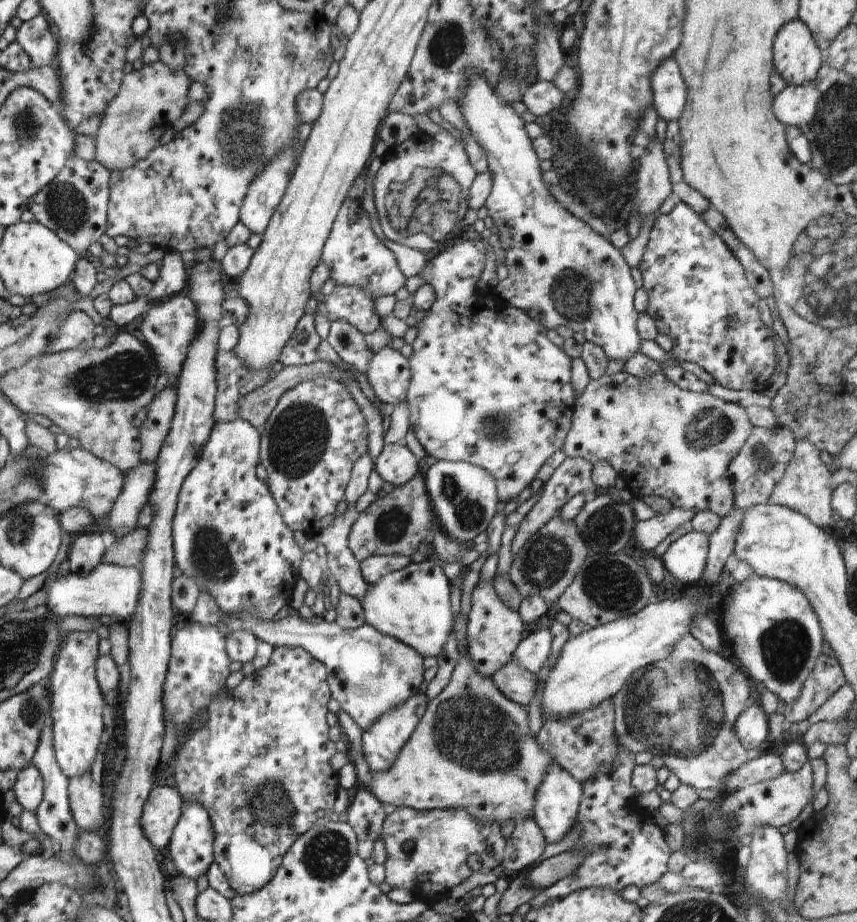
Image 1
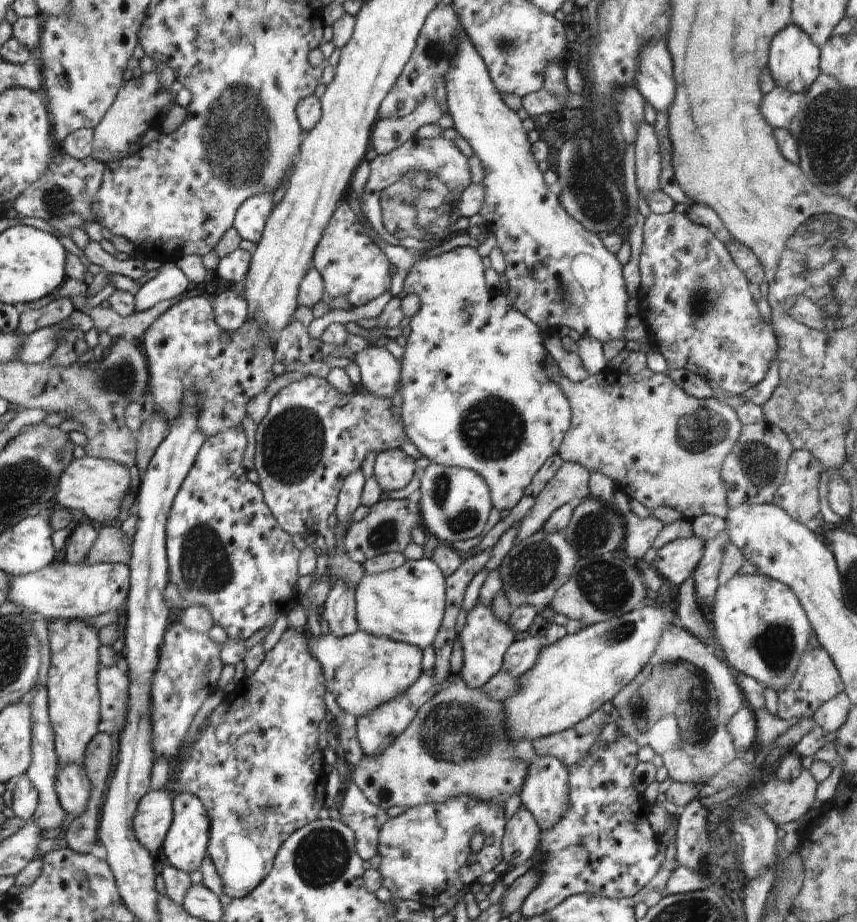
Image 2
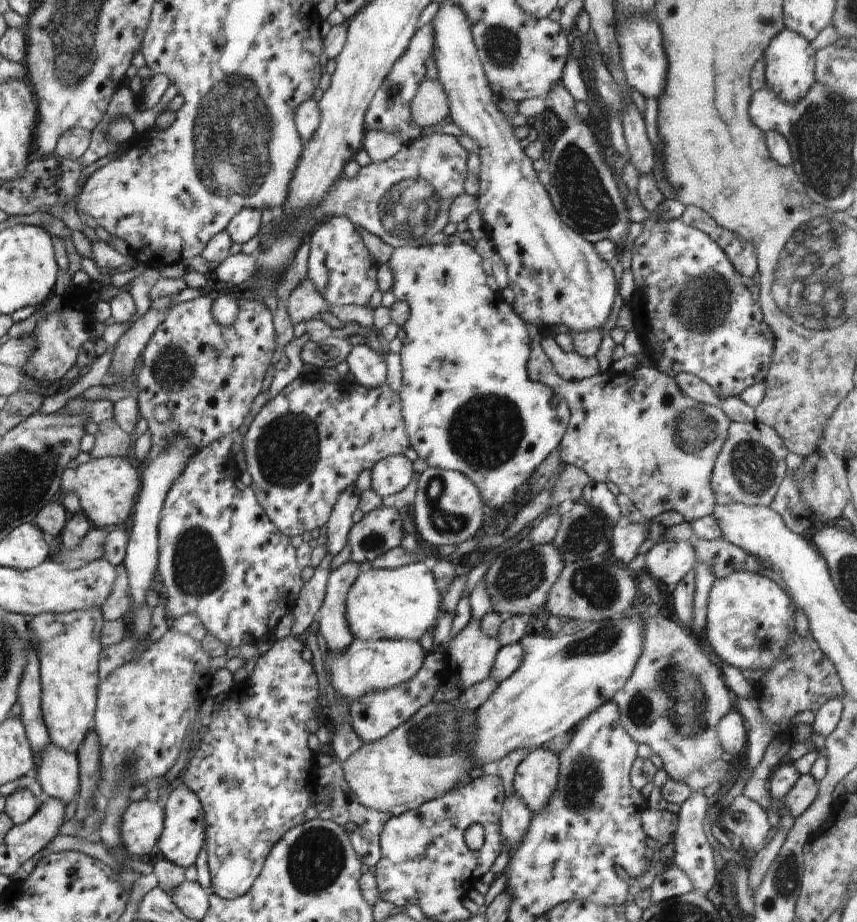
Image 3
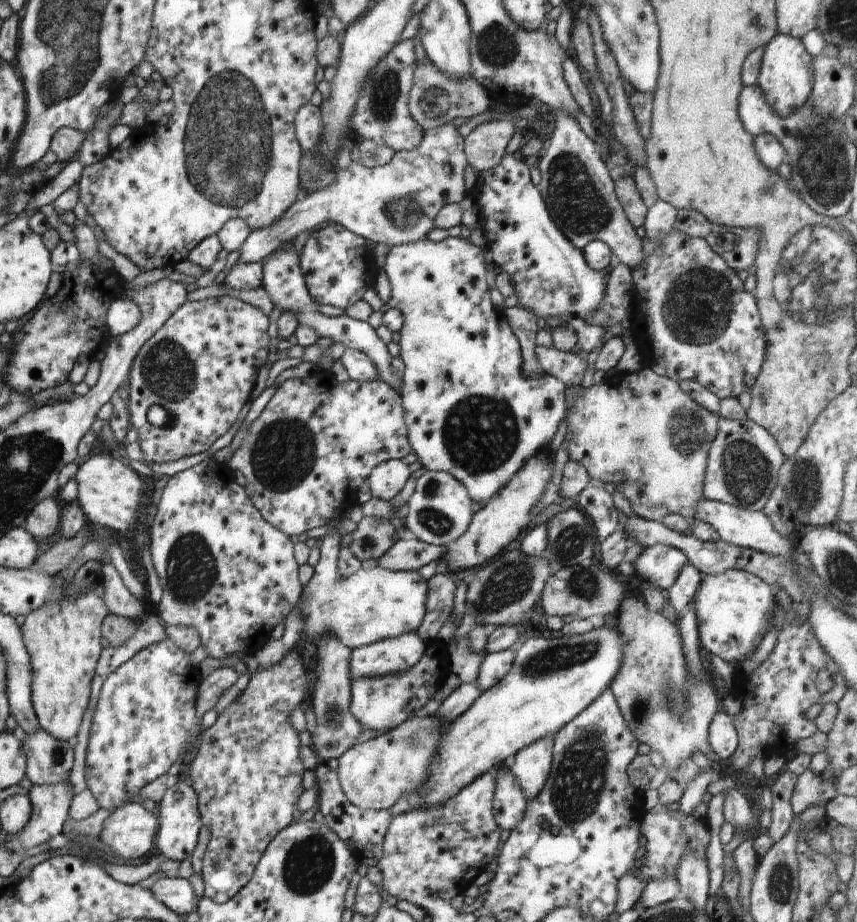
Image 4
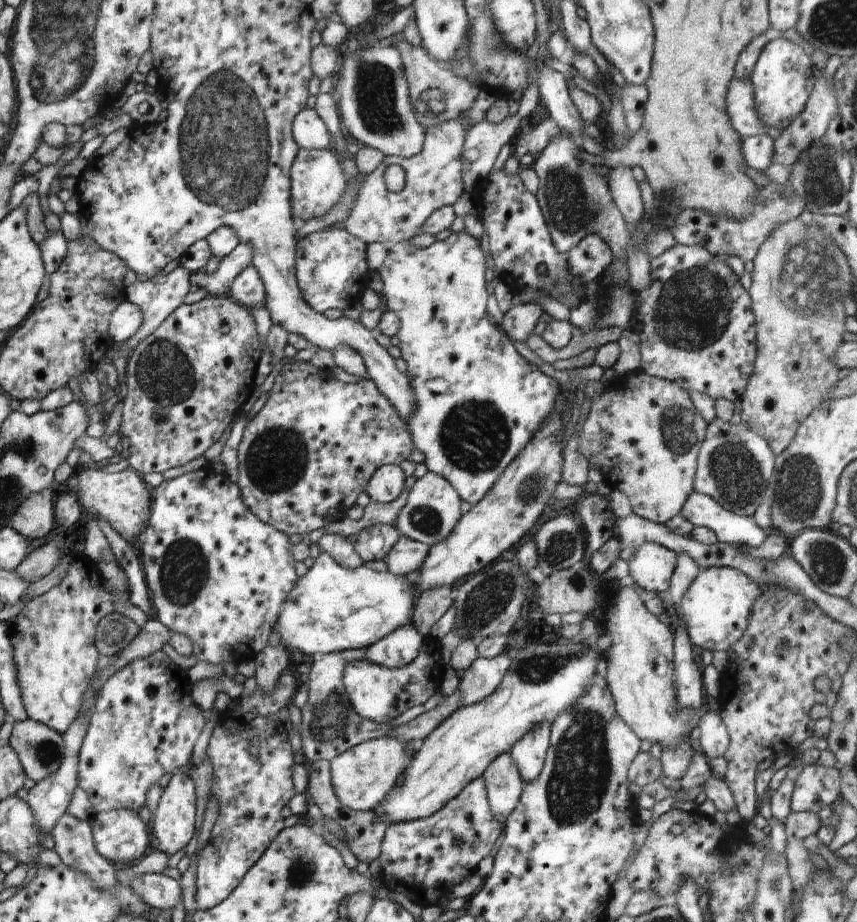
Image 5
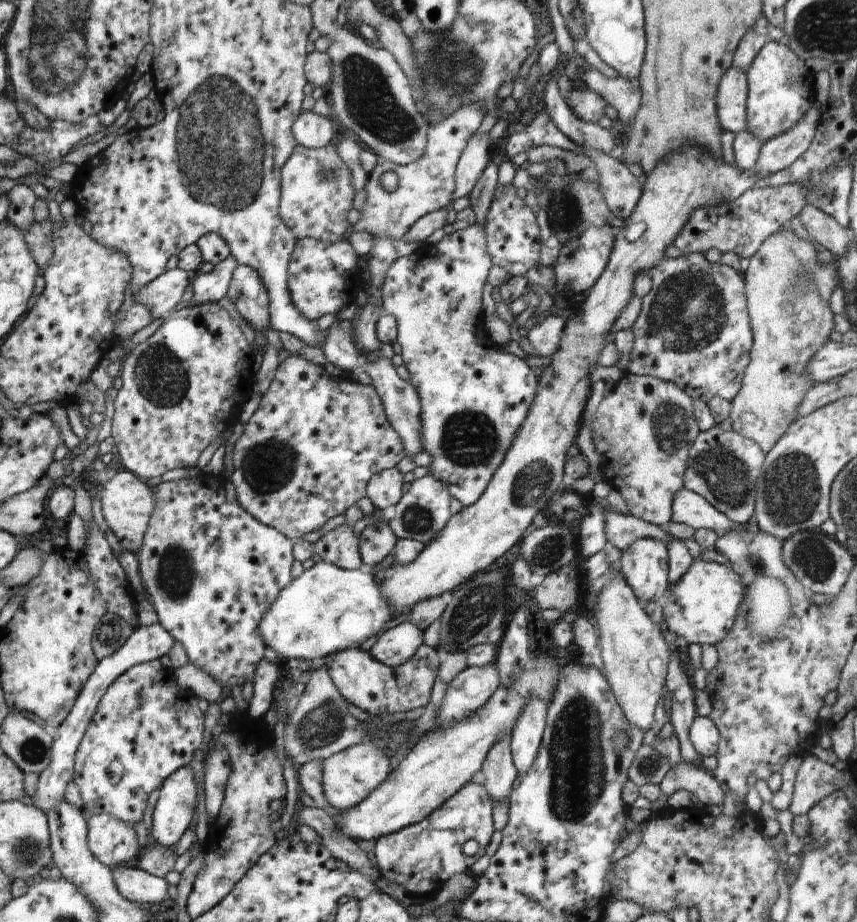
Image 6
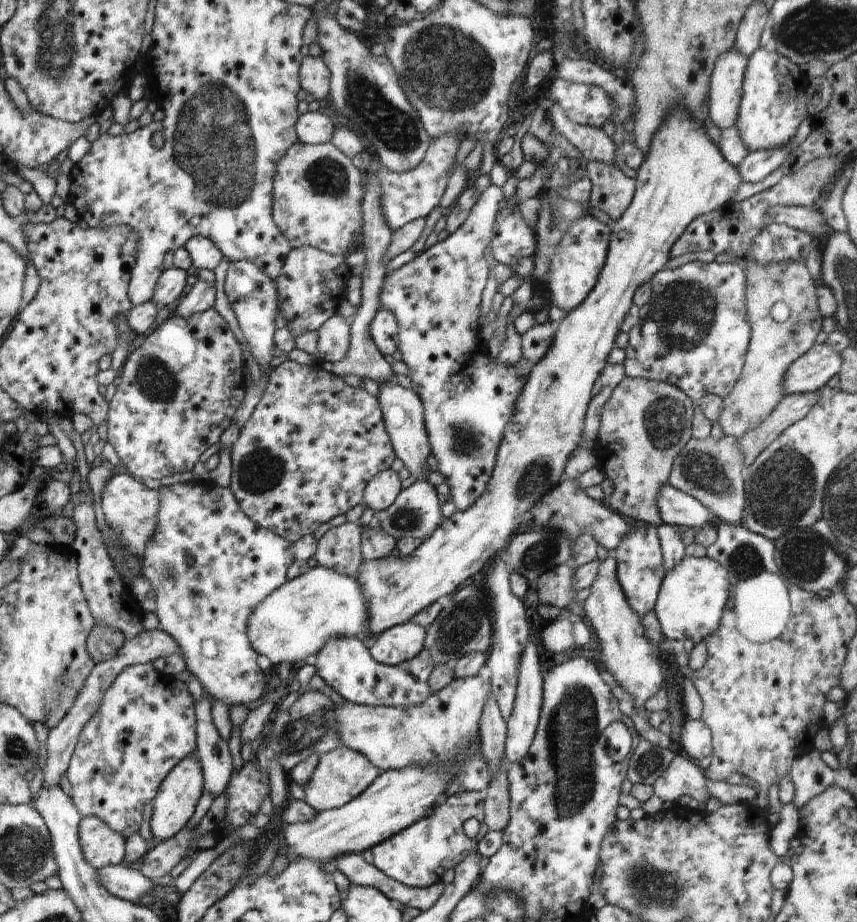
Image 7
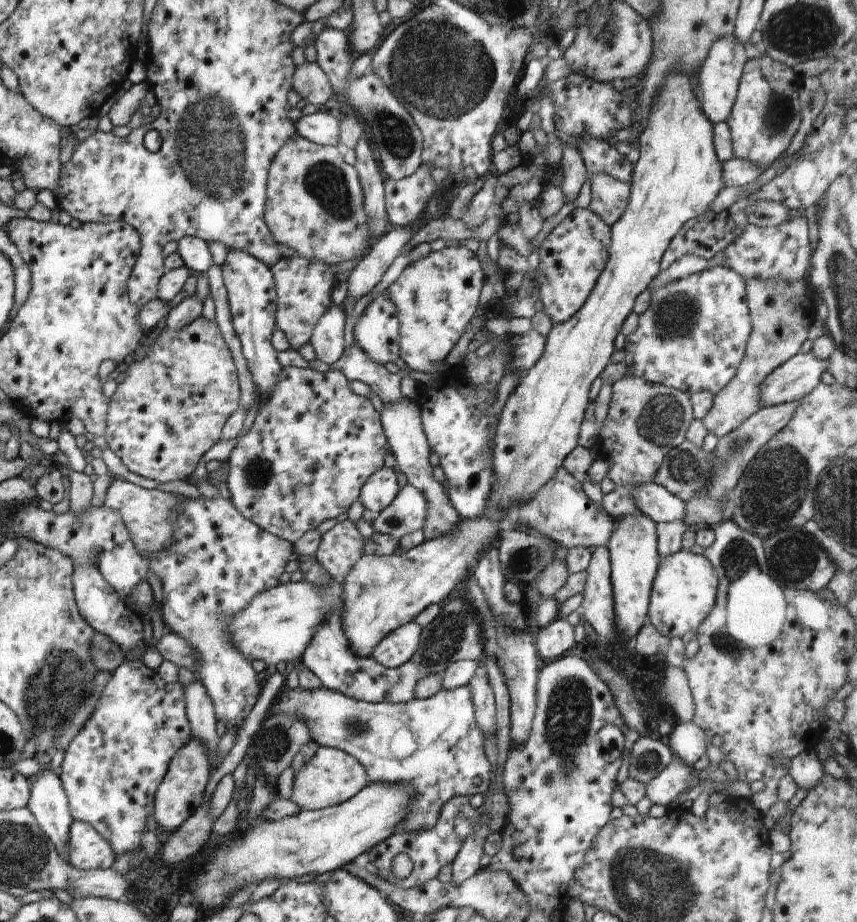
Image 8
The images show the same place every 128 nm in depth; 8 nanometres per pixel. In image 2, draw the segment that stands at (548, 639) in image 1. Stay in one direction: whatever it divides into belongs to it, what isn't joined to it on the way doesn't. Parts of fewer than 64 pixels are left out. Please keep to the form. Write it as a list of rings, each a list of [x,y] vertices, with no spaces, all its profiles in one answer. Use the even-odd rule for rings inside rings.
[[[526,636],[522,640],[515,640],[504,653],[502,669],[512,677],[519,679],[533,667],[538,653],[545,647],[546,638]]]

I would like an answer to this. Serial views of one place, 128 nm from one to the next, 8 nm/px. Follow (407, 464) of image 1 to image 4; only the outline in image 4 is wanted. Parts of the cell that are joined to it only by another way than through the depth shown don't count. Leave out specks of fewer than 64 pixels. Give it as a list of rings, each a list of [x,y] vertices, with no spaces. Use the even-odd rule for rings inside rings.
[[[400,459],[387,460],[377,464],[367,478],[370,481],[370,490],[374,498],[391,501],[398,497],[398,492],[410,478],[408,465]]]

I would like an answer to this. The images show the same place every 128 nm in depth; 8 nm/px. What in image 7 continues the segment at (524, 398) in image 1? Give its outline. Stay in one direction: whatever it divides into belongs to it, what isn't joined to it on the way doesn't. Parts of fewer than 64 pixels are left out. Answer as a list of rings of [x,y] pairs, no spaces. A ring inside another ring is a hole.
[[[494,184],[488,186],[470,210],[466,222],[454,234],[420,252],[408,264],[385,277],[380,296],[381,307],[392,312],[396,318],[398,350],[410,372],[411,390],[418,394],[422,402],[431,453],[438,461],[438,472],[444,475],[450,487],[456,511],[464,511],[474,505],[486,489],[495,468],[504,428],[512,418],[515,402],[526,384],[527,376],[517,374],[516,364],[496,364],[486,351],[486,343],[478,337],[482,293],[491,269],[484,252],[492,240],[492,226],[497,213],[506,203],[500,188]]]

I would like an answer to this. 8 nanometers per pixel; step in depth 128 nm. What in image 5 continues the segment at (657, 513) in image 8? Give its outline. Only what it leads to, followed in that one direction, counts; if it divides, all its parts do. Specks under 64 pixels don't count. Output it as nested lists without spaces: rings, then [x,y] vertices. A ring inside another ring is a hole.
[[[692,491],[686,498],[684,506],[679,512],[693,527],[706,527],[717,534],[720,542],[728,543],[739,547],[759,547],[768,536],[768,531],[763,531],[752,517],[743,517],[736,513],[722,508],[710,496]]]

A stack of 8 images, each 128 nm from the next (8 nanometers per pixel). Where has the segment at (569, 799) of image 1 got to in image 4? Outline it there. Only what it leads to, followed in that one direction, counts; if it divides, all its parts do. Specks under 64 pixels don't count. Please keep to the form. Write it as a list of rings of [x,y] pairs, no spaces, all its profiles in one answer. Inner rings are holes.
[[[548,735],[527,744],[514,755],[514,761],[509,764],[527,801],[537,797],[548,778],[554,741],[554,736]]]

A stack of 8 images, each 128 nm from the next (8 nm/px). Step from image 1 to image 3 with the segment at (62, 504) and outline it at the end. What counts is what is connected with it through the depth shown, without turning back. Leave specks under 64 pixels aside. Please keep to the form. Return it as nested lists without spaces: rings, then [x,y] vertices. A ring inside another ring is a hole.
[[[100,457],[90,459],[79,464],[77,468],[70,469],[62,476],[62,490],[65,493],[74,491],[79,496],[81,511],[88,517],[92,524],[98,528],[118,526],[124,524],[137,502],[136,496],[141,489],[139,472],[130,466],[124,457]]]

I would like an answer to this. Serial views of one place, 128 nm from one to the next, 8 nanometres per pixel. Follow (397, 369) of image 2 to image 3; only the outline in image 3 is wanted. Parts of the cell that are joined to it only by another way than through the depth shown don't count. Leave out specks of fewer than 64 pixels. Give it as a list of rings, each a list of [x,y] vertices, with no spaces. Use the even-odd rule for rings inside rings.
[[[352,346],[345,358],[354,382],[366,388],[374,388],[386,383],[387,364],[385,354],[374,352],[369,346]]]

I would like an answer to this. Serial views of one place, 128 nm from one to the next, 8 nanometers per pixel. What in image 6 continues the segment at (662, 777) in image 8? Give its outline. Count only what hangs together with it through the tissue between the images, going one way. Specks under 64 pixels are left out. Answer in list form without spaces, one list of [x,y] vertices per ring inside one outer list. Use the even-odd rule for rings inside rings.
[[[680,761],[672,767],[659,782],[665,797],[672,796],[677,790],[695,794],[704,808],[711,804],[722,804],[724,792],[712,773],[701,765]]]

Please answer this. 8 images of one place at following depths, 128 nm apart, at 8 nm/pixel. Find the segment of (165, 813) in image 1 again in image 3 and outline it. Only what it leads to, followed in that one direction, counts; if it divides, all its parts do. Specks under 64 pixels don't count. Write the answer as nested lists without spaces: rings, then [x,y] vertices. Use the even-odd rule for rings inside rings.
[[[147,798],[130,802],[122,816],[121,840],[132,858],[148,856],[156,846],[165,823],[164,808]]]

